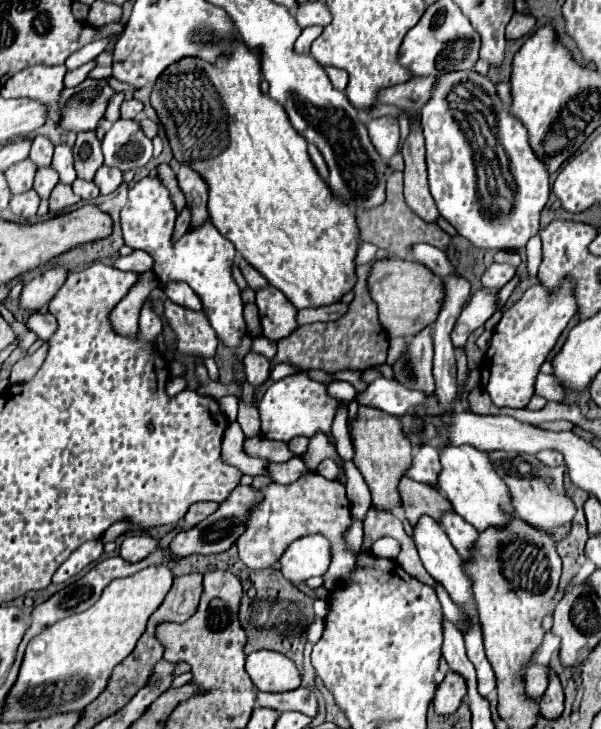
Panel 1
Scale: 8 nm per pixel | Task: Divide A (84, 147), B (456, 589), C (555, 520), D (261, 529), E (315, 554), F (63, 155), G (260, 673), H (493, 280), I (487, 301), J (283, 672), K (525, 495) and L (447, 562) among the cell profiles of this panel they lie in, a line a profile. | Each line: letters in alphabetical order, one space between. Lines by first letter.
A
B L
C K
D
E
F
G J
H
I

